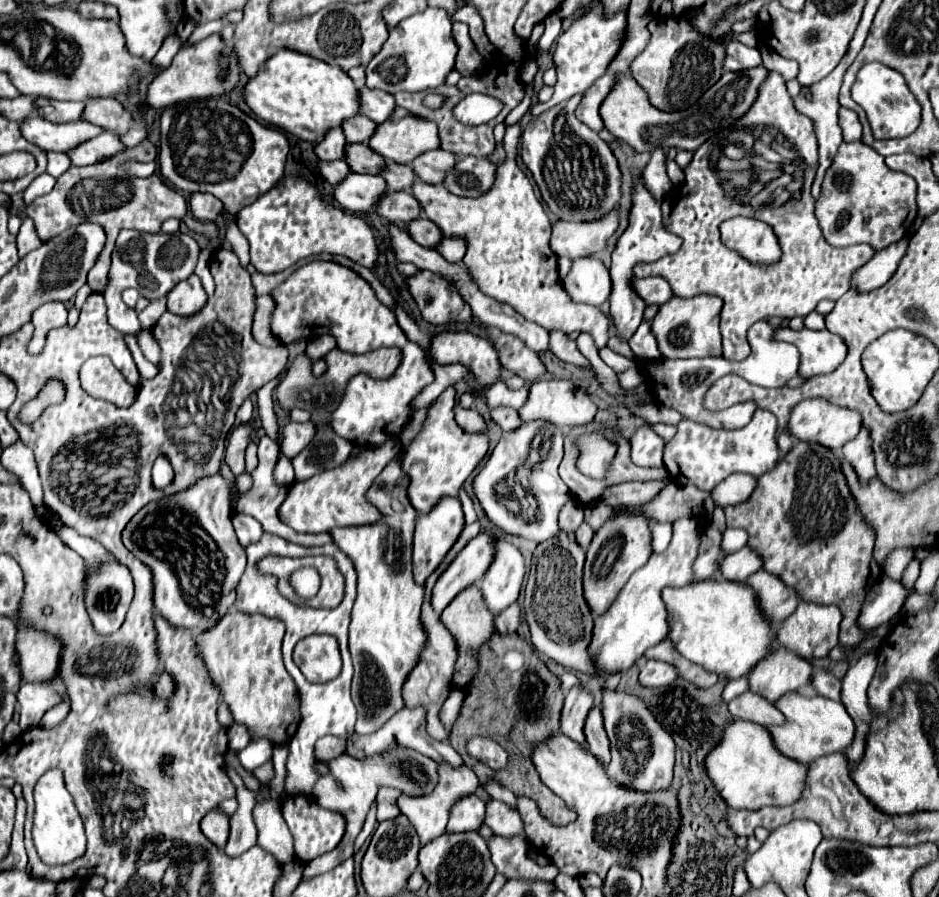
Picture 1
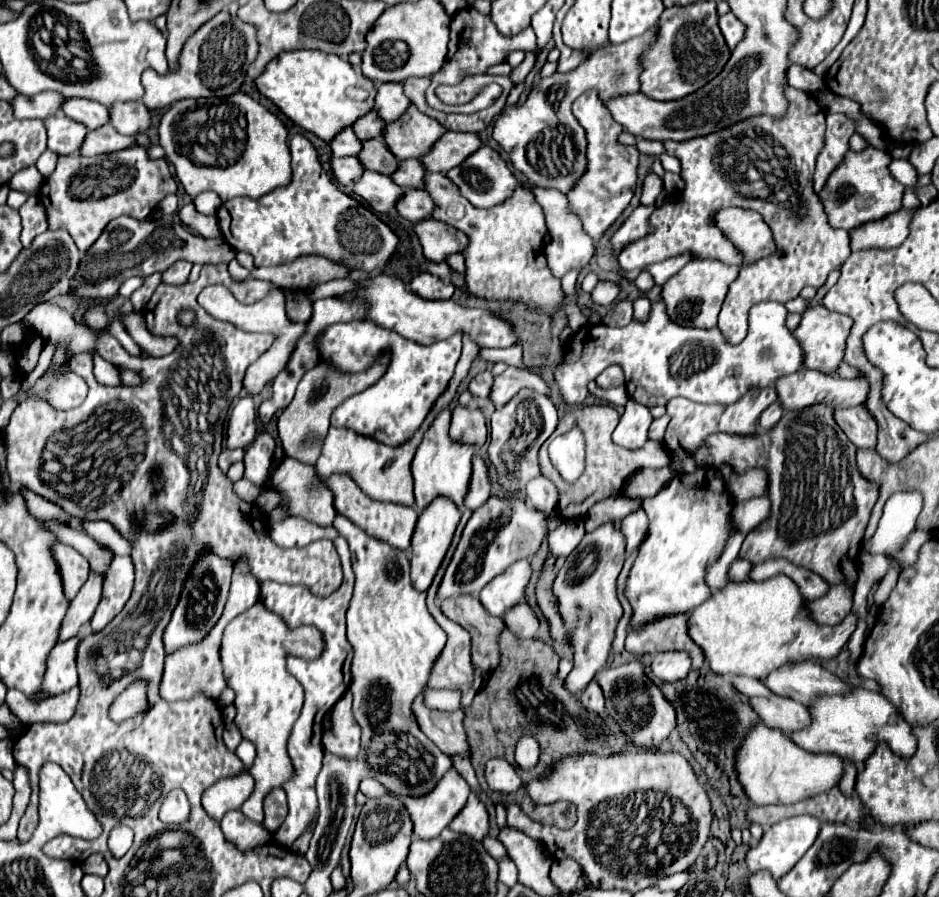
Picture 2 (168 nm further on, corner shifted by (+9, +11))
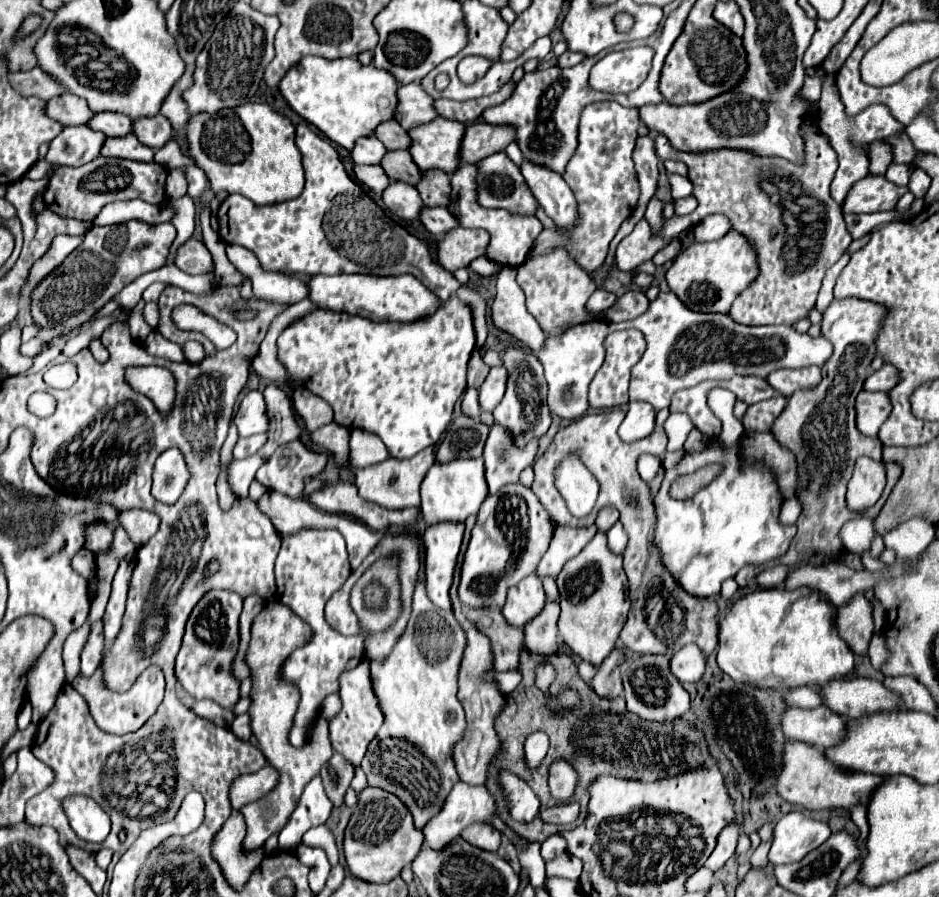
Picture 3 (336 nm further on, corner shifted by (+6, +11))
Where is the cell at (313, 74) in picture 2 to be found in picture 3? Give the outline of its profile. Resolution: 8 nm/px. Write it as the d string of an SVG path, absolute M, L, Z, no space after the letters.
M307 56L279 84L281 94L289 106L317 126L329 140L353 150L359 138L375 136L375 128L395 118L399 82L393 74L377 70L375 66L363 66L357 58L327 60L321 56Z

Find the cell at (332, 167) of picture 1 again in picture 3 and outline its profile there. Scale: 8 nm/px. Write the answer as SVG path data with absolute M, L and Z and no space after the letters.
M355 166L355 176L359 182L363 182L379 194L391 184L391 178L379 166Z

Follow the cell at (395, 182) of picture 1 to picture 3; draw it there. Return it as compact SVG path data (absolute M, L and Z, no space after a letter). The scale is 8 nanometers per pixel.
M439 170L423 172L423 184L417 184L417 190L425 206L447 206L451 202L451 176Z

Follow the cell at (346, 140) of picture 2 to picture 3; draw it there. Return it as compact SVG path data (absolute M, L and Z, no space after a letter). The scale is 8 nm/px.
M375 138L359 140L359 144L355 144L351 152L355 164L381 164L385 154L387 154L387 148Z

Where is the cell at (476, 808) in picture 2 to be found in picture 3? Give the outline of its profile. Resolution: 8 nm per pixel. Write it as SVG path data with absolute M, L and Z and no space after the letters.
M473 824L471 828L467 828L463 832L463 840L473 844L475 848L481 848L487 852L497 852L497 848L501 844L501 834L497 828L489 826L489 824Z

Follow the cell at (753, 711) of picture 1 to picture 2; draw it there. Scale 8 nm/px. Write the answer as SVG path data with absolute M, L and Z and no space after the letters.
M752 696L750 706L764 724L770 728L780 728L782 732L800 730L810 720L804 704L796 704L794 700L780 696Z

